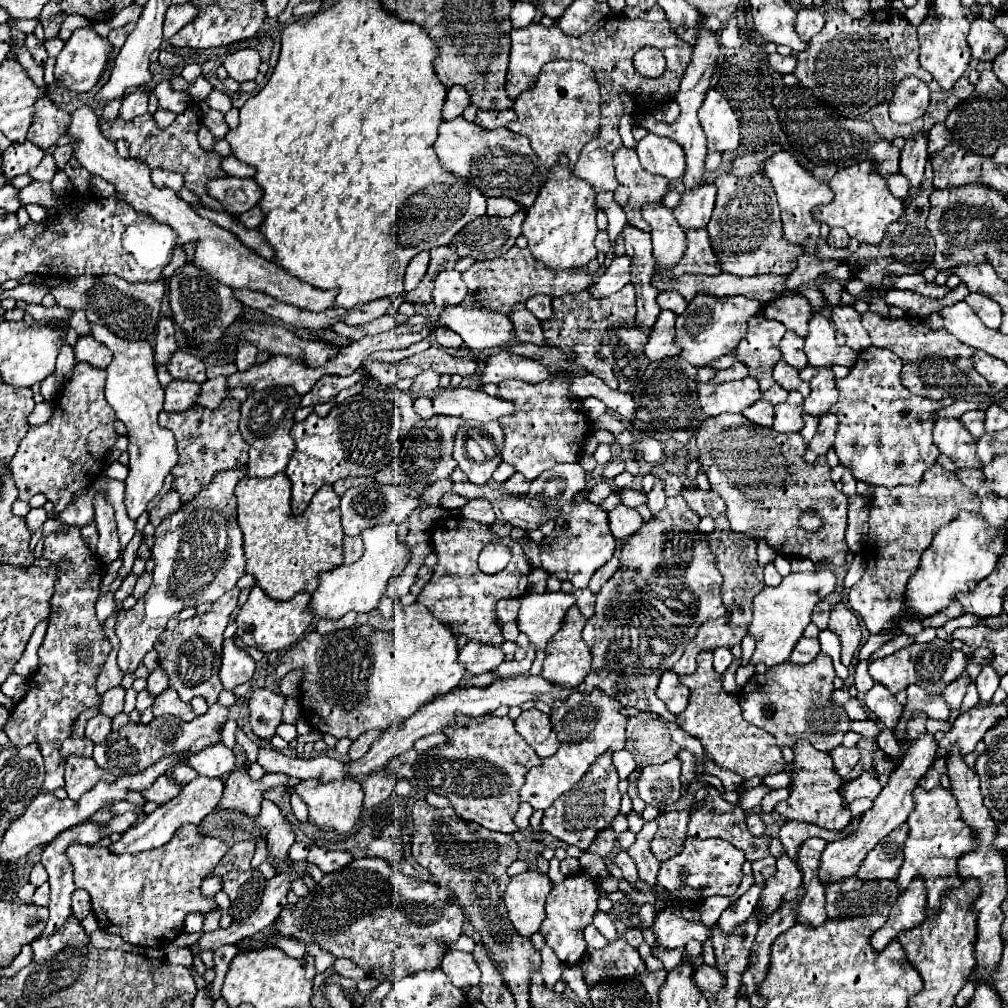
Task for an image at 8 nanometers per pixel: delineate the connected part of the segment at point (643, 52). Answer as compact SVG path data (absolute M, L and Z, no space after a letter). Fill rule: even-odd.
M644 47L634 55L634 69L642 77L660 77L664 73L666 59L656 47Z

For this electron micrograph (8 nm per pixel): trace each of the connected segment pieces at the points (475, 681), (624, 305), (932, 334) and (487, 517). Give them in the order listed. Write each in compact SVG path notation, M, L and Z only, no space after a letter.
M482 673L482 675L476 675L476 677L470 677L466 681L466 687L486 687L490 685L492 681L496 681L498 677L494 673Z
M632 283L624 285L624 289L620 289L620 293L612 293L612 297L596 299L586 289L586 293L574 293L574 295L566 295L560 299L552 299L552 307L554 307L554 315L548 321L542 321L546 343L560 347L572 361L586 367L588 373L594 373L596 377L604 379L612 389L618 389L618 379L614 377L610 365L598 363L596 353L598 353L598 345L600 345L606 329L616 325L616 321L632 321L634 319L636 305L634 305Z
M870 311L862 315L862 325L872 337L872 345L886 347L904 361L900 377L902 377L902 385L910 393L932 397L932 399L968 397L970 401L986 401L984 395L990 393L990 385L980 373L976 373L976 369L970 363L970 355L974 353L974 349L972 347L964 349L964 343L960 343L946 329L932 331L916 317L896 319L896 317L883 317L870 313Z
M470 499L460 509L460 515L464 519L472 519L472 521L480 521L480 523L492 523L496 519L494 511L492 511L492 505L484 499Z

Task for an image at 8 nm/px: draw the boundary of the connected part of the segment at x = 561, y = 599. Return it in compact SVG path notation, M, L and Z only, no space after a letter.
M526 593L520 597L518 629L528 635L536 649L546 649L548 641L558 633L566 611L574 605L574 597L558 593Z

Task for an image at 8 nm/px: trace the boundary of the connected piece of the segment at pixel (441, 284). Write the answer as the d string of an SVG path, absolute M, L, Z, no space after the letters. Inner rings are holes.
M452 269L452 271L442 271L436 277L432 297L434 297L434 303L438 307L448 307L448 305L462 303L466 293L468 293L466 283L462 281L460 273L456 269Z

